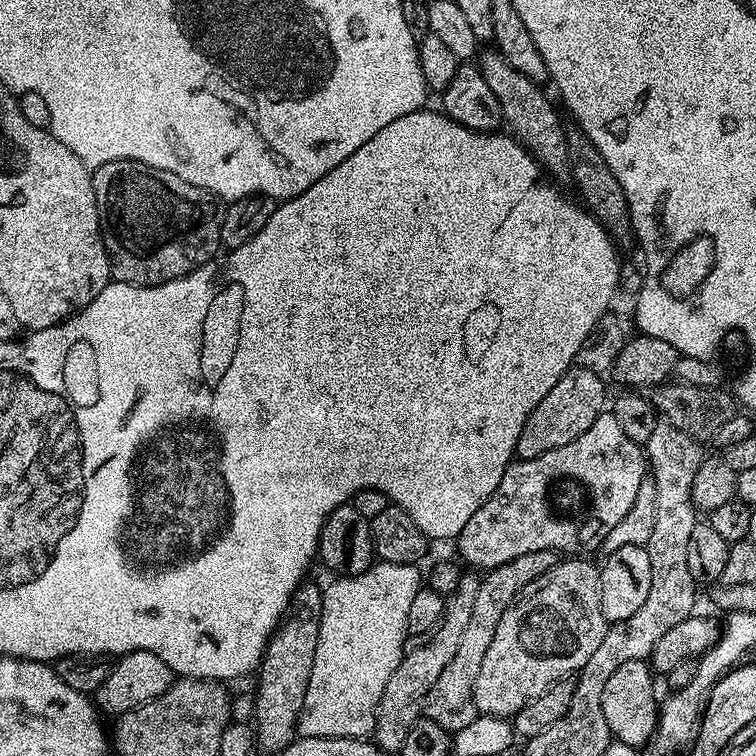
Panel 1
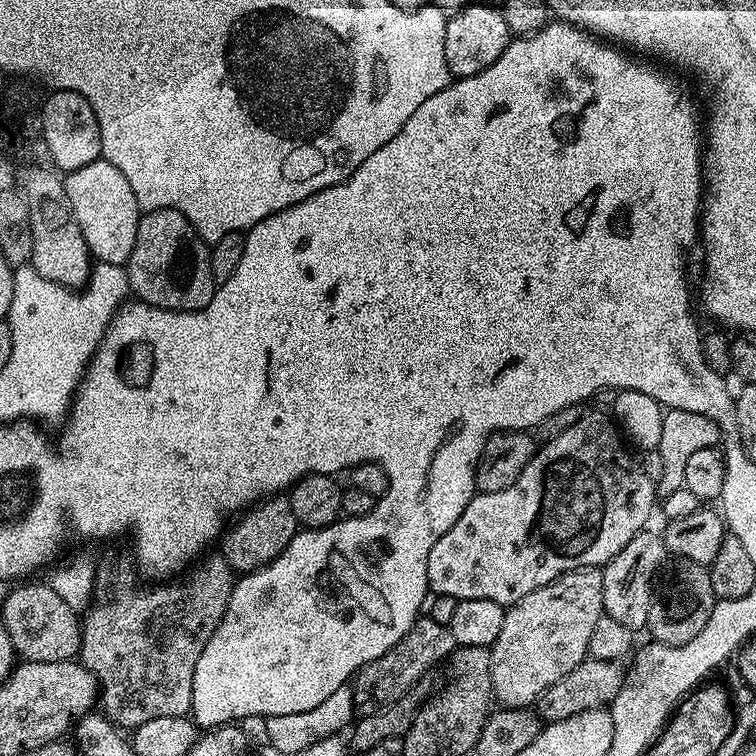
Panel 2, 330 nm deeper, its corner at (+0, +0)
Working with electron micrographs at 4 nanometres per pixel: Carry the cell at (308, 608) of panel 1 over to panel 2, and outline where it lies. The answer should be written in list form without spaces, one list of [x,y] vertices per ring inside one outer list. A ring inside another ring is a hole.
[[[277,494],[251,505],[243,515],[233,519],[230,527],[223,533],[218,548],[233,573],[243,574],[270,563],[296,537],[297,531],[294,510],[287,495]]]

